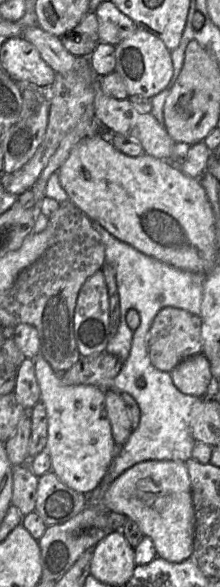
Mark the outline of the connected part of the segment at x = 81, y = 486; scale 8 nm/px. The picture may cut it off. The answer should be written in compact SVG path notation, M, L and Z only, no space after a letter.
M42 354L34 358L35 375L40 387L40 401L45 405L48 418L46 451L51 458L51 470L71 489L83 494L95 489L108 472L118 445L106 417L105 389L94 385L65 385Z

